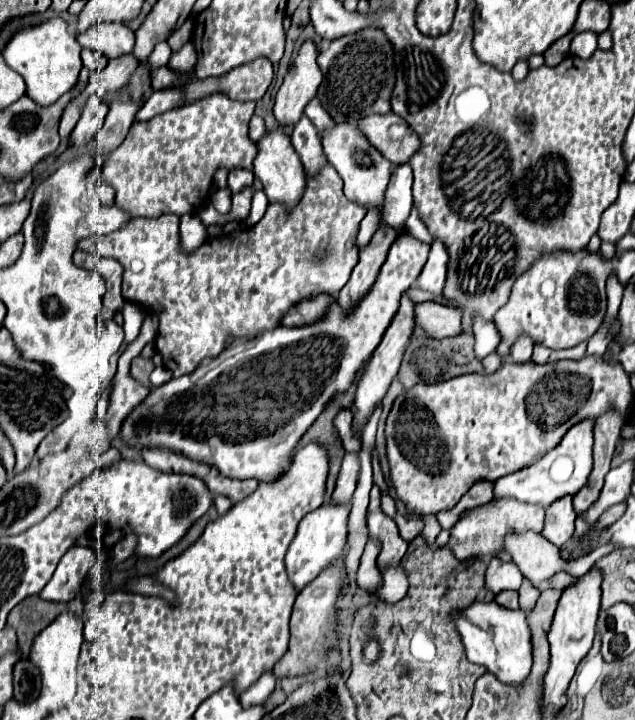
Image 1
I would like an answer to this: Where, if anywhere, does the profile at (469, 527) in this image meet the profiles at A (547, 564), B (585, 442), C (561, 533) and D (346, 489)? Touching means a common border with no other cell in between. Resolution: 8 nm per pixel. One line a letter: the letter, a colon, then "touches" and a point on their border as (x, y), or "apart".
A: touches (519, 532)
B: touches (521, 501)
C: touches (544, 520)
D: apart

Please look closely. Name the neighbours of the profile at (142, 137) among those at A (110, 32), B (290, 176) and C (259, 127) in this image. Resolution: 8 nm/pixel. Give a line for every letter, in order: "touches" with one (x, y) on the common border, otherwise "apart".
A: apart
B: touches (255, 156)
C: touches (248, 130)

